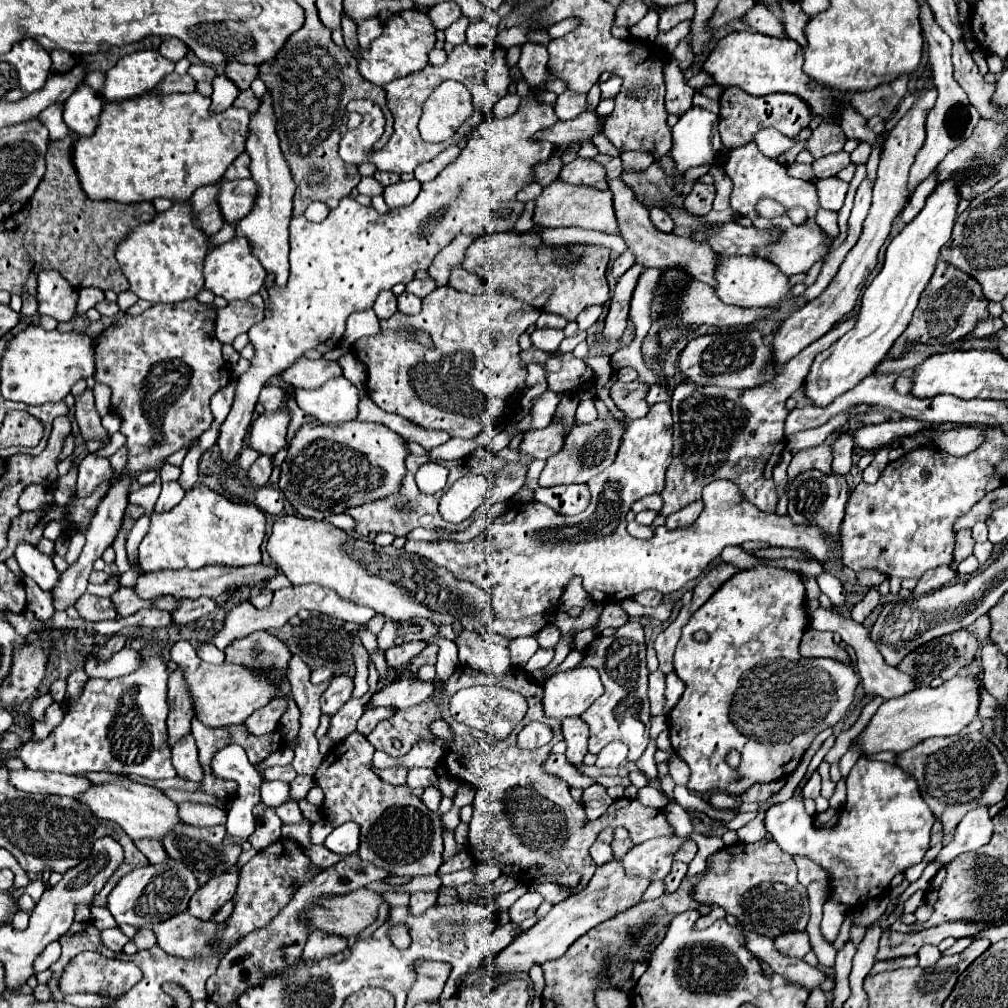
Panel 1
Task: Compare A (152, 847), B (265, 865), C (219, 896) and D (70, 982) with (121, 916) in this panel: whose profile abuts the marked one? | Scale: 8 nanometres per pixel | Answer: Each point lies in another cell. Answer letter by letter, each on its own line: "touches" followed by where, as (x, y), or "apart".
A: touches (159, 863)
B: touches (168, 919)
C: touches (191, 897)
D: apart

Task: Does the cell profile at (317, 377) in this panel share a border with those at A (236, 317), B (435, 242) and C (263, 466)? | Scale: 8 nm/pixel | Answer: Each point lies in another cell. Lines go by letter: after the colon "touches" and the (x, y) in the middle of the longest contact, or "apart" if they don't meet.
A: apart
B: touches (291, 365)
C: apart

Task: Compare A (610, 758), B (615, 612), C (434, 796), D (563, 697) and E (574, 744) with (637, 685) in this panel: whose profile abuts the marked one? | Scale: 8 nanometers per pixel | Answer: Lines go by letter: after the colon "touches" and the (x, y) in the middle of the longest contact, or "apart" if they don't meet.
A: touches (620, 741)
B: touches (624, 624)
C: apart
D: touches (600, 681)
E: touches (589, 732)

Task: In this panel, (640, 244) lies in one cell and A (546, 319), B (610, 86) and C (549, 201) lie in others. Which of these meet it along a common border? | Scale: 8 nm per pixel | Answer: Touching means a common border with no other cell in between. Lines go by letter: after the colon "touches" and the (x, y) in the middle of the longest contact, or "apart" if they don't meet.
A: apart
B: apart
C: touches (614, 211)

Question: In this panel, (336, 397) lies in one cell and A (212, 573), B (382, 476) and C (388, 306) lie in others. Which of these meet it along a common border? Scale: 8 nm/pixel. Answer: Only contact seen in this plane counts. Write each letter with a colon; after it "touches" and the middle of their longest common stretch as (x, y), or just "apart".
A: apart
B: touches (332, 424)
C: apart

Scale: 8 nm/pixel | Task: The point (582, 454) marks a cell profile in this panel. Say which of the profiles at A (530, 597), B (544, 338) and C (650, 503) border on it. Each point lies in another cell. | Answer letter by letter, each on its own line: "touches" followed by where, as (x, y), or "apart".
A: touches (615, 457)
B: apart
C: apart

